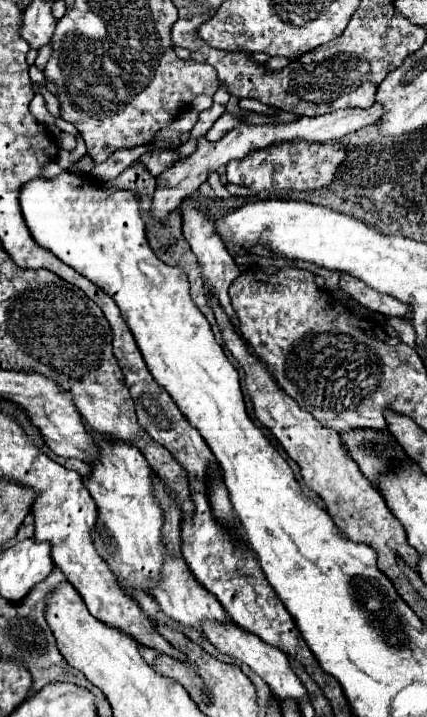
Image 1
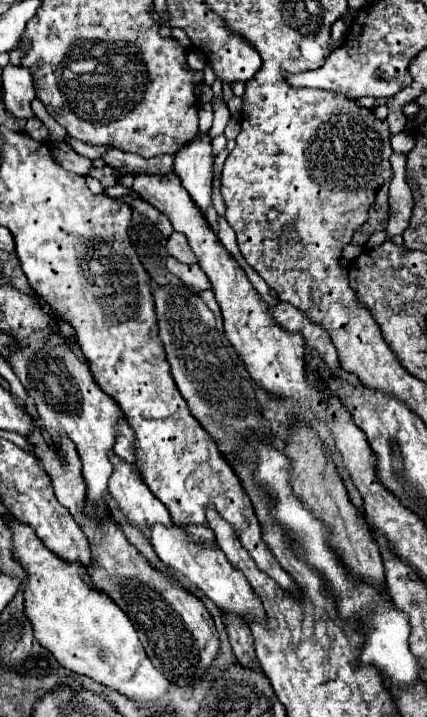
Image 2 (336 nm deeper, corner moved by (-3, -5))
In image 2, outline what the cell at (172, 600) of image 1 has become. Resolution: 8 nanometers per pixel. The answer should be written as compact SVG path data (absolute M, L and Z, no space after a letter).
M112 454L112 464L114 472L110 476L110 494L118 502L126 520L144 536L150 536L154 524L162 524L166 528L174 526L166 506L148 492L144 480L132 470L132 466L122 462L116 454Z

